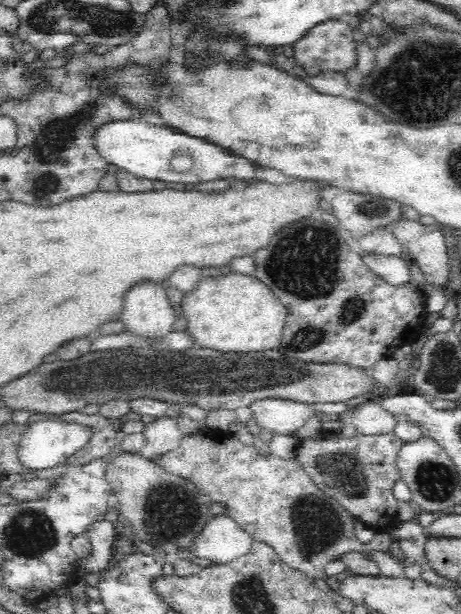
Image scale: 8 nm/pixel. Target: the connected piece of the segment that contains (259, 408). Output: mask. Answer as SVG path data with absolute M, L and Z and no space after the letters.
M262 398L249 406L258 427L286 436L294 434L315 414L315 409L296 400Z

